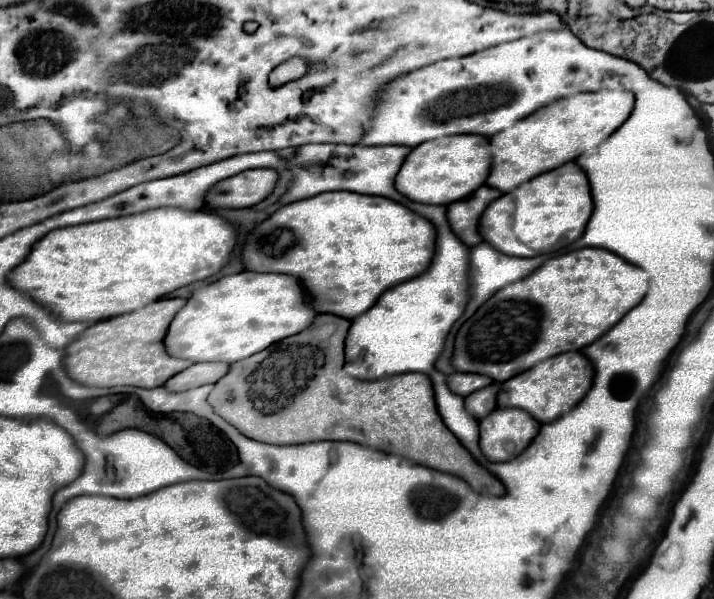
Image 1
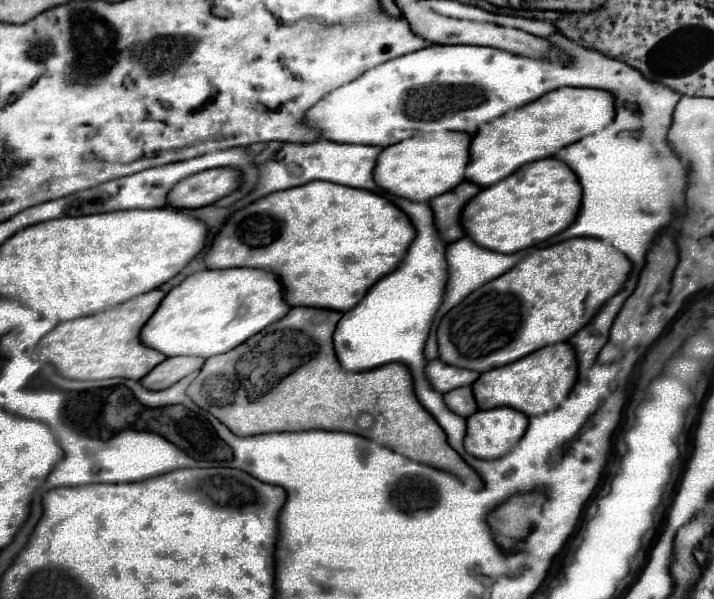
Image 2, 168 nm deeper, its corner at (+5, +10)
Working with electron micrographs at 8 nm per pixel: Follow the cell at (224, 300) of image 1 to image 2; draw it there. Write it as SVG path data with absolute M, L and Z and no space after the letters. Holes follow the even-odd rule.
M228 268L228 270L202 270L190 274L182 284L172 288L154 312L154 316L142 328L142 342L166 356L202 356L210 358L230 348L236 348L250 336L262 332L262 328L282 320L290 312L286 300L282 300L282 284L272 272L258 268Z

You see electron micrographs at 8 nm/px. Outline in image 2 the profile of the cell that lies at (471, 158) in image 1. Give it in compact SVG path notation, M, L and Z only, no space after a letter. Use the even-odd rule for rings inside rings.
M426 132L416 134L408 140L402 140L398 144L392 144L384 148L378 156L376 168L374 168L374 180L380 188L394 196L402 196L414 202L428 202L434 196L440 196L442 192L450 192L450 188L456 188L464 180L466 164L470 162L470 136L466 132Z

